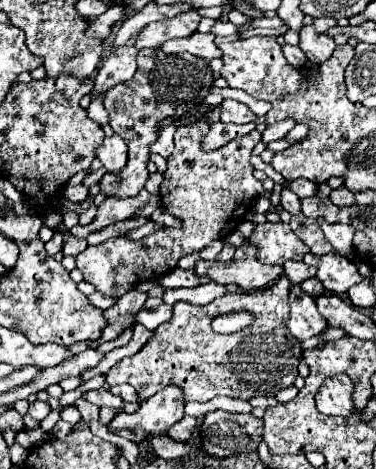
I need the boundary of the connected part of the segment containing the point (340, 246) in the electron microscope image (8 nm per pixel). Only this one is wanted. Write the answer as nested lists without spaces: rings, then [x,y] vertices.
[[[317,218],[317,224],[321,226],[327,242],[333,246],[335,254],[345,256],[345,258],[355,258],[355,248],[353,248],[353,226],[347,224],[329,224],[325,218]]]

